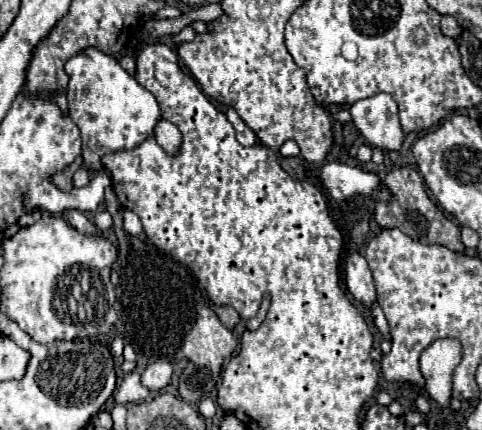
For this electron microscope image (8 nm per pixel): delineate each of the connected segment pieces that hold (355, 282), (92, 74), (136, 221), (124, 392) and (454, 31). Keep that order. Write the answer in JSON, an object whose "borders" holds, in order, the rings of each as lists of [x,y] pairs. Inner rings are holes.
{"borders":[[[[352,252],[344,260],[344,280],[346,280],[350,294],[358,302],[362,302],[364,306],[370,308],[372,302],[376,300],[376,288],[374,288],[374,280],[372,280],[372,272],[368,268],[368,262],[364,260],[364,256],[360,252]]],[[[86,48],[82,54],[66,62],[66,72],[70,76],[66,94],[70,116],[80,128],[82,158],[88,170],[104,170],[102,156],[120,150],[132,150],[146,138],[154,136],[154,128],[162,120],[160,106],[156,98],[116,62],[116,58],[106,56],[96,48]]],[[[126,210],[124,212],[124,230],[132,236],[138,236],[142,234],[142,224],[140,224],[140,218],[132,212],[132,210]]],[[[138,372],[126,374],[126,378],[122,380],[122,384],[120,384],[120,386],[116,388],[116,392],[114,392],[114,400],[116,400],[118,404],[144,402],[146,398],[150,398],[150,392],[148,392],[148,388],[142,386]]],[[[442,16],[442,20],[440,20],[440,28],[442,28],[442,32],[446,34],[446,36],[450,36],[450,38],[456,38],[458,34],[460,34],[460,24],[452,18],[452,16]]]]}

